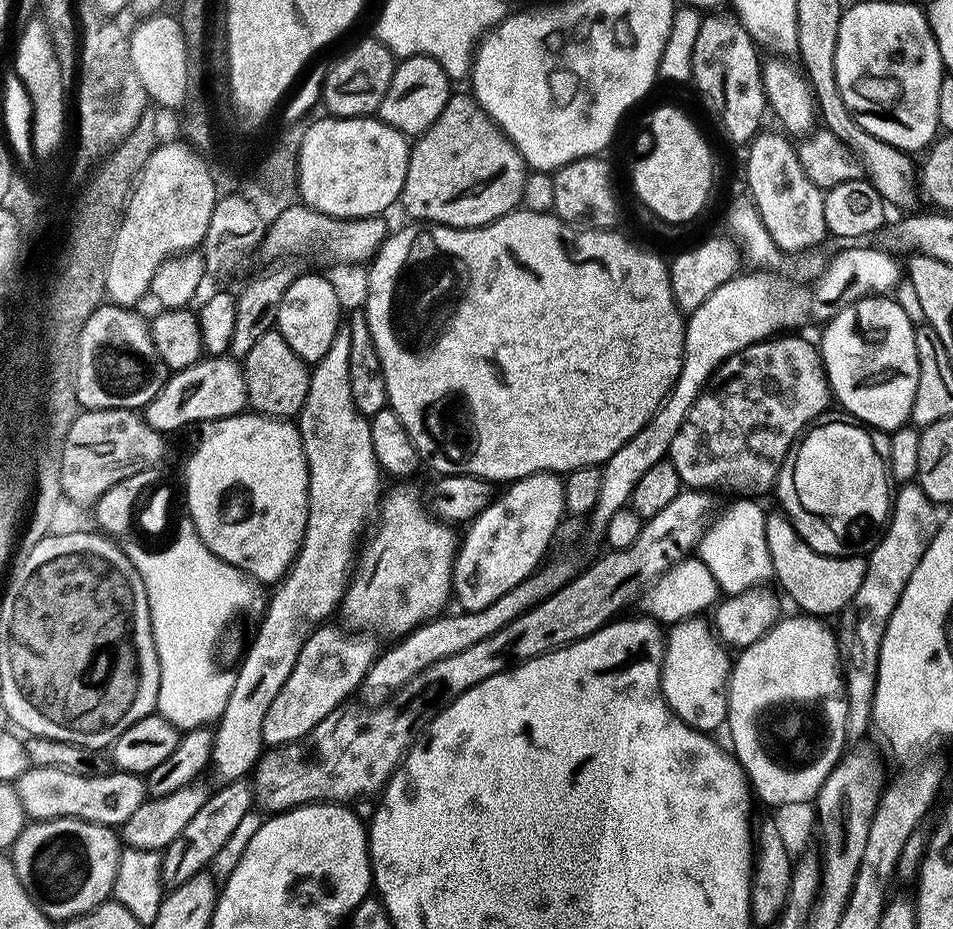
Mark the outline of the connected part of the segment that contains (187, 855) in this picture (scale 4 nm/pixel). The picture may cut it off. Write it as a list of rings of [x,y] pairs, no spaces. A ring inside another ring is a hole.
[[[247,779],[223,784],[215,790],[216,792],[213,791],[209,795],[197,814],[190,818],[189,825],[182,830],[182,833],[163,849],[162,874],[167,887],[181,885],[187,878],[192,878],[194,874],[203,871],[226,844],[230,835],[234,834],[235,827],[242,822],[245,814],[252,810],[254,797],[251,783]]]

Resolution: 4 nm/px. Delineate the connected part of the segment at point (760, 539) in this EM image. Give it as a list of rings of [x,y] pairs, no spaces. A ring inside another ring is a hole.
[[[738,498],[705,529],[696,547],[697,557],[706,565],[725,595],[736,595],[773,579],[773,562],[766,547],[765,518],[760,502]]]

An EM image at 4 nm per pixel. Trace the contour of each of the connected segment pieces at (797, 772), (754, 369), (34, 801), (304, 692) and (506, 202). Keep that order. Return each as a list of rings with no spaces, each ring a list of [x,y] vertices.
[[[795,614],[787,620],[781,618],[776,621],[768,633],[762,638],[758,638],[758,642],[754,642],[749,648],[743,649],[739,653],[740,657],[735,657],[732,671],[728,678],[728,719],[726,721],[726,733],[732,739],[730,743],[731,751],[734,753],[736,760],[744,768],[744,773],[748,775],[748,782],[751,791],[757,797],[760,796],[770,806],[777,806],[782,803],[790,802],[808,802],[815,801],[820,795],[820,788],[826,782],[826,778],[830,774],[830,770],[834,770],[837,761],[840,760],[842,751],[845,749],[844,730],[849,727],[848,722],[848,699],[844,693],[844,670],[840,663],[840,646],[838,636],[835,631],[832,632],[827,628],[823,619],[809,616],[807,614]]]
[[[780,334],[775,338],[761,340],[759,344],[752,344],[749,348],[743,348],[741,352],[734,354],[729,360],[725,360],[716,369],[716,373],[712,375],[712,379],[708,381],[700,397],[690,406],[686,422],[682,422],[682,430],[678,430],[678,434],[674,434],[674,442],[670,442],[670,450],[666,457],[674,466],[674,470],[678,470],[678,478],[685,489],[712,490],[715,489],[715,484],[729,484],[734,491],[738,492],[736,494],[751,494],[756,498],[762,497],[760,495],[763,492],[771,493],[773,491],[776,475],[779,474],[785,460],[789,459],[798,437],[809,425],[823,417],[820,415],[827,410],[828,400],[830,404],[830,401],[833,399],[832,389],[828,386],[828,375],[824,369],[824,359],[820,356],[819,347],[813,341],[811,344],[810,341],[803,340],[802,337],[796,335],[800,334]]]
[[[25,767],[14,782],[25,817],[32,820],[74,818],[95,824],[123,826],[146,799],[146,780],[134,772],[108,770],[98,776],[70,774],[70,770]]]
[[[328,626],[317,627],[304,641],[298,654],[298,662],[290,678],[286,680],[286,686],[282,686],[282,690],[278,690],[278,698],[270,702],[270,710],[266,710],[266,718],[262,722],[265,745],[289,744],[314,730],[314,726],[318,726],[322,718],[326,718],[335,708],[341,707],[349,699],[347,696],[363,685],[364,676],[376,661],[377,641],[371,635],[349,634],[338,628],[324,627]]]
[[[453,94],[449,96],[446,106],[442,110],[442,114],[438,114],[438,118],[429,128],[420,136],[415,137],[414,143],[411,145],[408,153],[408,165],[406,166],[406,182],[400,191],[399,207],[404,207],[404,212],[408,216],[413,216],[416,220],[429,220],[428,224],[432,226],[443,226],[446,228],[485,228],[488,224],[494,223],[498,218],[502,218],[506,214],[517,211],[521,207],[523,198],[523,184],[526,182],[529,169],[526,167],[522,154],[514,147],[512,141],[501,132],[500,127],[492,121],[491,118],[480,107],[480,103],[476,101],[475,96],[465,94]]]

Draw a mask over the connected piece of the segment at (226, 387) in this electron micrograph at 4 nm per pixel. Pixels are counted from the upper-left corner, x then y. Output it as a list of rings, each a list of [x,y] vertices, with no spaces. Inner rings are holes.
[[[224,356],[201,358],[189,368],[173,371],[158,390],[158,394],[143,409],[142,415],[148,424],[161,434],[169,434],[175,428],[184,428],[187,424],[196,424],[199,420],[211,422],[222,420],[225,416],[234,416],[245,411],[248,404],[248,386],[244,382],[243,367],[235,359]]]

